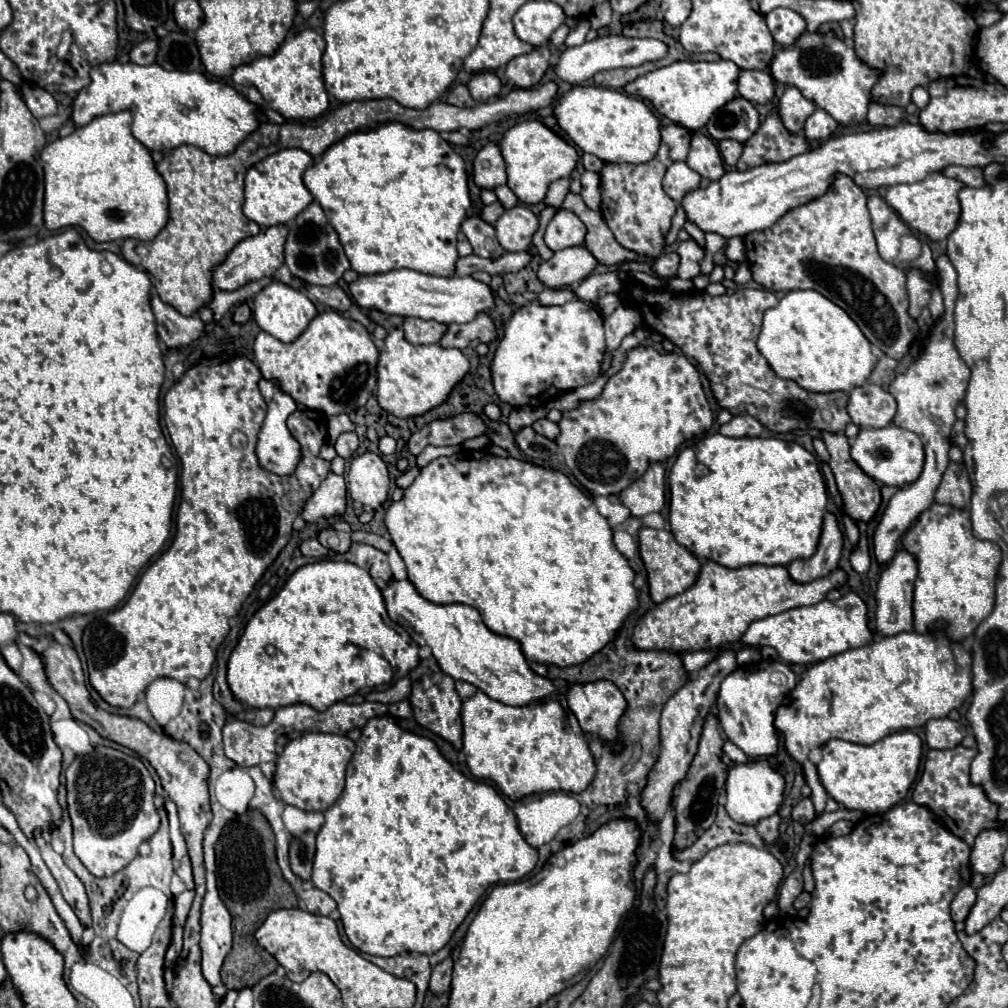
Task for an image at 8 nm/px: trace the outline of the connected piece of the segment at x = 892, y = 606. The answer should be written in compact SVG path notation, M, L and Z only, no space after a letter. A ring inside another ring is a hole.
M900 549L896 553L896 557L892 559L890 567L882 573L880 581L878 581L878 591L876 591L876 627L878 633L882 635L896 635L902 631L912 631L912 623L914 623L914 615L912 615L912 591L914 591L914 579L918 575L918 563L916 557L912 553L908 553L906 549ZM892 611L894 611L894 621L892 621Z

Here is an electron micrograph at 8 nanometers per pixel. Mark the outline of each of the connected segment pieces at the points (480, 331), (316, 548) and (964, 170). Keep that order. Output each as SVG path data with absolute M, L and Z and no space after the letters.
M478 313L476 319L470 323L464 325L448 323L440 339L440 347L466 349L466 347L476 347L480 343L490 343L494 339L496 339L496 327L492 319L486 313Z
M306 539L306 541L300 545L300 551L302 551L302 555L314 557L314 559L324 559L324 557L328 555L328 549L322 547L318 539Z
M948 165L942 171L946 177L954 177L958 181L962 181L968 187L982 187L984 185L984 177L982 177L982 169L980 167L960 167L960 165Z

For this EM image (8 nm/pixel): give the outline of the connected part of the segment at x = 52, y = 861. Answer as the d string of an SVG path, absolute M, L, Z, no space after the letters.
M40 829L34 831L34 843L40 849L40 855L46 863L46 867L50 869L50 873L54 875L64 899L70 903L70 907L74 909L74 913L78 915L78 919L82 923L90 925L90 907L88 907L88 897L84 891L84 885L80 883L80 879L66 867L66 863L62 861L62 857L52 849L52 845L42 837Z

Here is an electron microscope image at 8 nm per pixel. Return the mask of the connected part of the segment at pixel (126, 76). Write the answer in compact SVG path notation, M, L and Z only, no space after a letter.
M102 63L90 71L92 83L74 101L72 119L76 127L94 117L134 109L134 137L150 151L172 151L180 145L194 145L208 155L230 155L252 131L258 129L260 107L250 103L234 87L210 81L196 71L166 71L158 63Z

